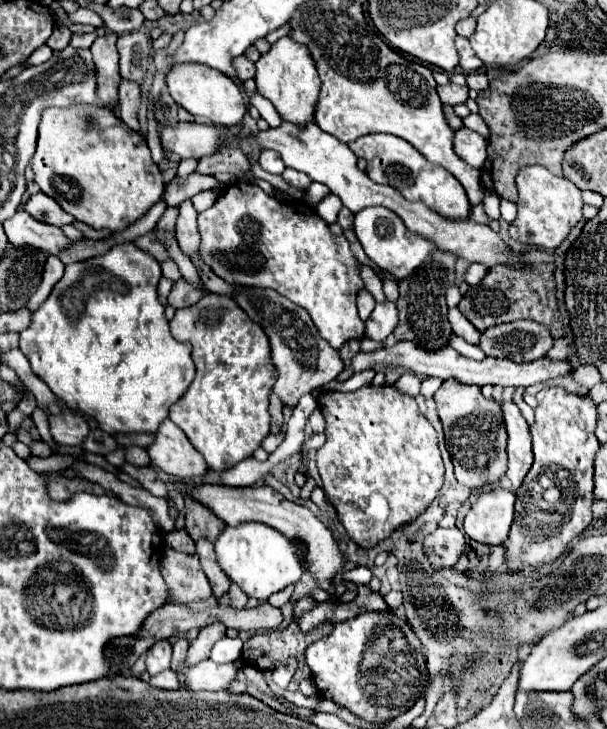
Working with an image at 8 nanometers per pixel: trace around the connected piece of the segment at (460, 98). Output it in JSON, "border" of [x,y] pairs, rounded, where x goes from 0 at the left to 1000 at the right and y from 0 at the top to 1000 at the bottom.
{"border":[[[748,112],[735,115],[735,118],[722,118],[722,132],[731,143],[741,143],[741,145],[751,145],[751,143],[761,143],[771,137],[771,118],[755,118]]]}

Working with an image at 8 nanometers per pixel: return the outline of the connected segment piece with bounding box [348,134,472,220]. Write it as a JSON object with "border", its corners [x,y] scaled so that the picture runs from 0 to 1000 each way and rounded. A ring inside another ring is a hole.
{"border":[[[610,184],[610,187],[593,187],[590,192],[577,195],[573,200],[586,214],[593,214],[606,222],[603,239],[616,250],[659,261],[662,269],[675,277],[689,277],[689,274],[699,277],[702,283],[708,283],[708,288],[715,288],[718,294],[728,294],[728,299],[761,302],[761,299],[774,296],[778,283],[771,277],[771,269],[768,269],[761,252],[738,233],[725,230],[722,225],[708,225],[669,192],[662,192],[656,187],[643,187],[643,184]]]}

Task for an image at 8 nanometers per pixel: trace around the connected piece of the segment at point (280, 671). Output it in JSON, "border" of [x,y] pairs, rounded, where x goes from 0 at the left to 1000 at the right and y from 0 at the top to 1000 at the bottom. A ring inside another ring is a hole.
{"border":[[[478,905],[478,911],[474,911],[471,916],[455,916],[455,919],[448,919],[448,933],[451,933],[451,938],[458,938],[461,944],[471,944],[474,936],[481,933],[481,927],[484,927],[484,919],[488,919],[488,905]]]}

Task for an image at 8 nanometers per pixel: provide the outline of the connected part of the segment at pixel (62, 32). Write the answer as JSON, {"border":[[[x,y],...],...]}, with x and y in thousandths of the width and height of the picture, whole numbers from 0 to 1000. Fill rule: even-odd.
{"border":[[[92,33],[86,49],[79,52],[76,60],[79,60],[86,69],[105,69],[105,66],[115,60],[115,52],[119,52],[115,38],[105,36],[105,33]]]}

